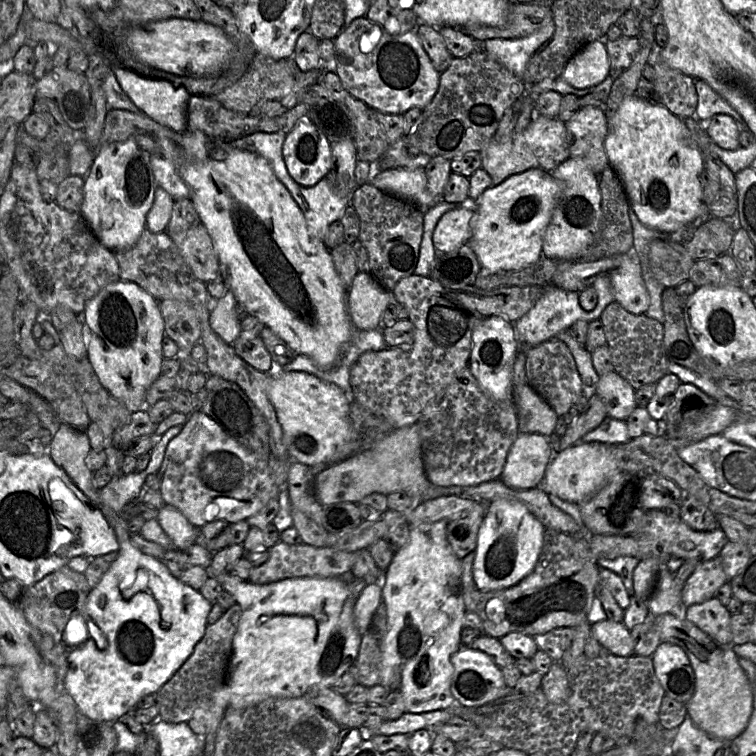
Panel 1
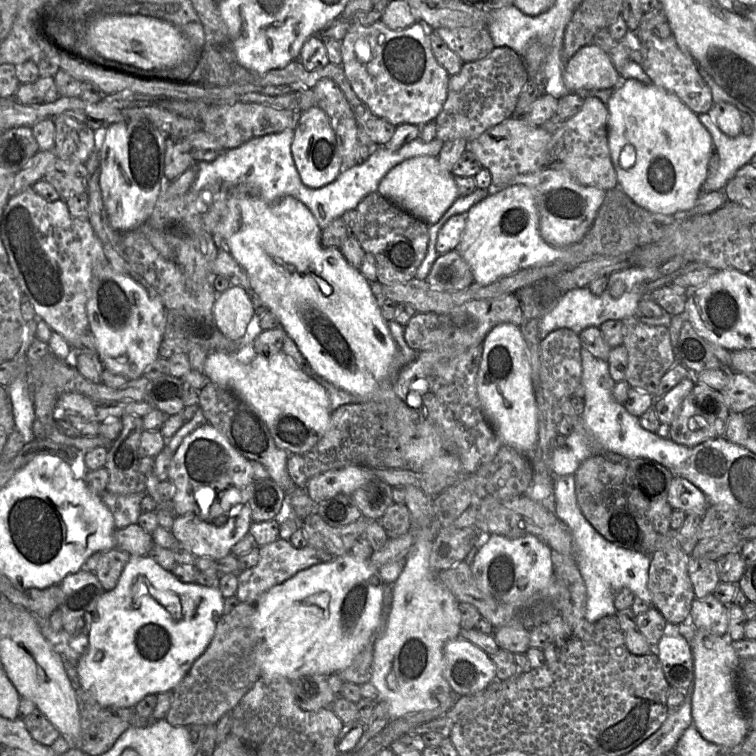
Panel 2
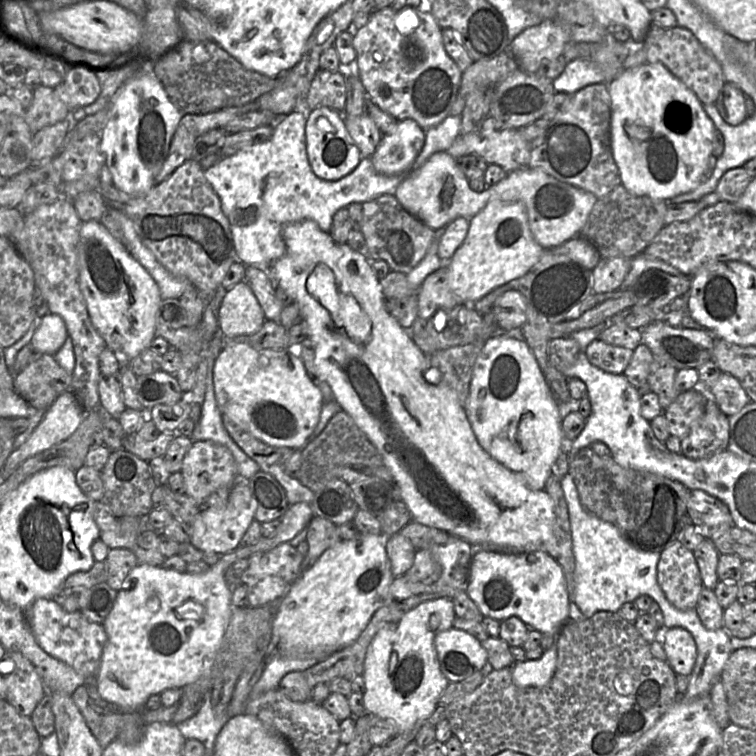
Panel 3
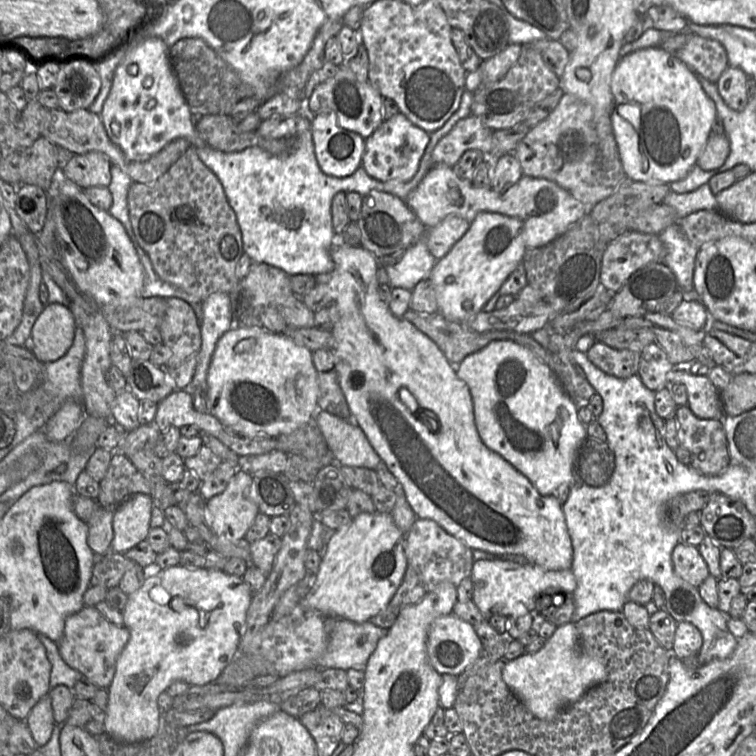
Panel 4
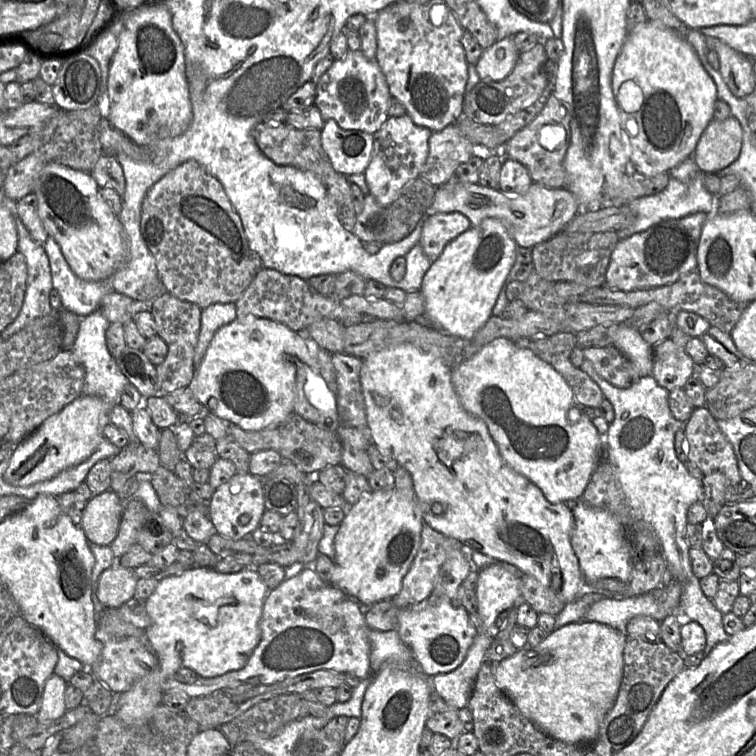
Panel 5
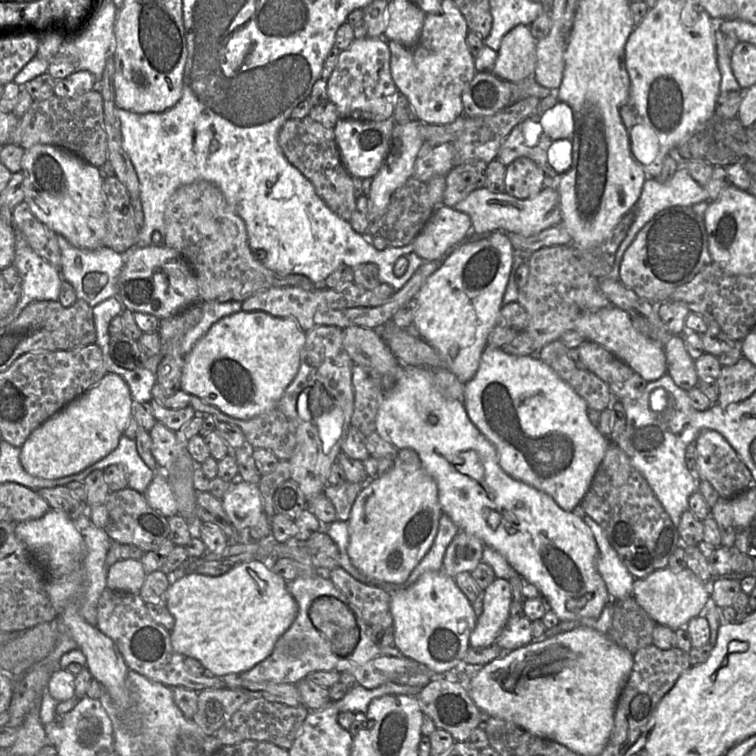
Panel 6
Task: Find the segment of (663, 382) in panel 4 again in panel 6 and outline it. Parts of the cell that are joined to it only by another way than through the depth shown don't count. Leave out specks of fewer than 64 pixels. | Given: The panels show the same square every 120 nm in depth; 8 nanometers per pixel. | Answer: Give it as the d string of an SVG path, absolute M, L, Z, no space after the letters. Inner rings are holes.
M673 335L663 349L667 362L667 374L675 384L686 391L695 388L699 377L695 361L687 351L683 336Z

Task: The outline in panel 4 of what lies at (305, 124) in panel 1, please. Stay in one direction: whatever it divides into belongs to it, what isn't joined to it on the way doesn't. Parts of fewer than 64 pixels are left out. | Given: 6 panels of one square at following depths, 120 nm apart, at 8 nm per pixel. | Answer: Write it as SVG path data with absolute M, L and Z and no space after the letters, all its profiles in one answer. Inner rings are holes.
M334 114L312 117L311 133L315 157L326 175L348 177L362 165L366 140L342 128Z

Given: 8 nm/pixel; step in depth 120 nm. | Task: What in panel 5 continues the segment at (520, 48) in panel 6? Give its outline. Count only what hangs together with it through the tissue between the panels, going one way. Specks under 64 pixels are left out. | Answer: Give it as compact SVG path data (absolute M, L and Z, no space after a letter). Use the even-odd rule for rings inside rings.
M509 36L483 50L475 65L480 80L502 81L514 69L519 58L514 36Z

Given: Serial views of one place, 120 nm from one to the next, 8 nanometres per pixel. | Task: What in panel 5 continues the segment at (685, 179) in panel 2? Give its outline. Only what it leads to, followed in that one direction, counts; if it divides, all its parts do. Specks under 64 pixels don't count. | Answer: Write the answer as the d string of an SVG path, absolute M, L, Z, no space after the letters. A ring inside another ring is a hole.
M648 19L638 24L627 34L613 68L611 83L618 104L621 129L631 146L632 171L644 176L655 176L669 172L684 159L692 157L703 132L714 119L714 106L718 95L714 80L682 33L659 21ZM630 119L635 120L638 125L635 136L631 135L627 127Z

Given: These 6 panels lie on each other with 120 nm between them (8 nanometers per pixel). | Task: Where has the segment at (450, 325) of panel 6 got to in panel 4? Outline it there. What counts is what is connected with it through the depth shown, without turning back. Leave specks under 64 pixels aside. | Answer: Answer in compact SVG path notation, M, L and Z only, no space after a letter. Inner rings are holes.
M478 213L465 235L443 258L437 260L432 270L430 280L436 293L439 312L449 321L459 323L470 321L482 311L485 304L523 261L527 250L523 223L519 219L498 213Z

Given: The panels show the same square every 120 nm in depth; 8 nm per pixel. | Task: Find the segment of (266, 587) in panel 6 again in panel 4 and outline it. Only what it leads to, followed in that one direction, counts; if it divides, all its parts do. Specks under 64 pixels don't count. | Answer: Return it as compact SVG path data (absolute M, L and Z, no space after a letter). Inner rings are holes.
M157 564L153 565L149 575L146 576L143 585L136 592L128 595L124 614L124 626L129 630L130 637L117 660L113 681L107 689L109 699L106 709L105 733L111 738L127 744L135 744L149 740L157 734L161 726L162 716L158 706L158 697L161 693L165 692L171 684L176 681L183 681L190 686L203 686L214 682L230 664L237 652L241 638L246 631L246 613L252 597L253 592L242 577L229 575L222 570L209 569L206 567L184 568L180 565L167 569L158 569Z

